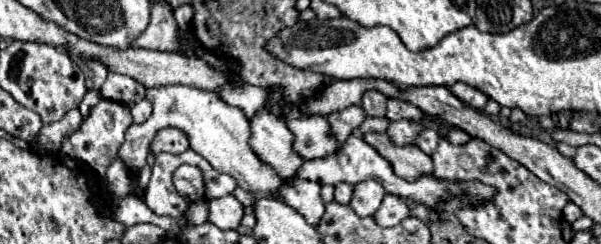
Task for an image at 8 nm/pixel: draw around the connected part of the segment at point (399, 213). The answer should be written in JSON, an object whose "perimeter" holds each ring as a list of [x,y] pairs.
{"perimeter":[[[386,194],[378,214],[374,214],[374,220],[380,226],[396,226],[400,220],[404,220],[408,216],[410,216],[408,202],[402,198],[394,198],[392,194]]]}

